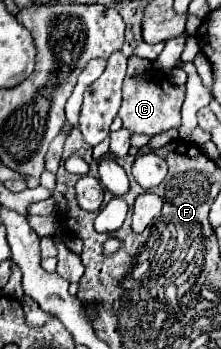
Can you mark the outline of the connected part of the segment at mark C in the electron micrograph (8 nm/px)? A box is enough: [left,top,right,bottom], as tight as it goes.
[118,69,186,135]

